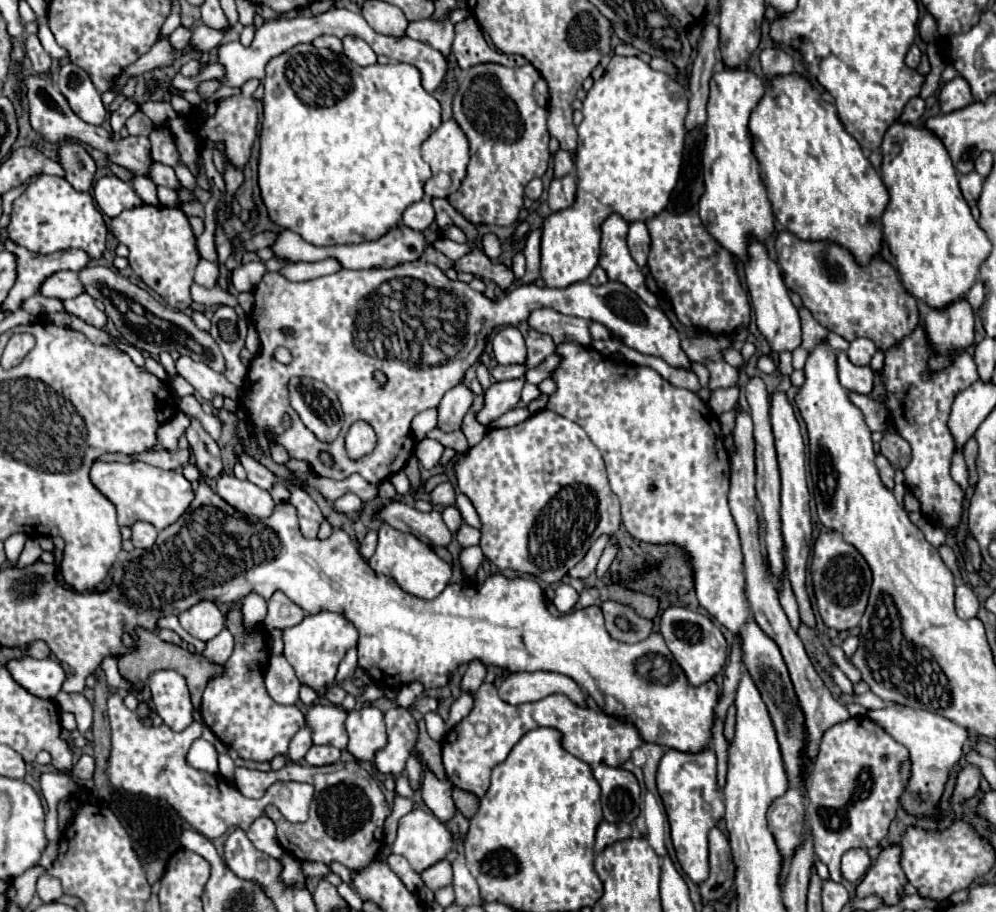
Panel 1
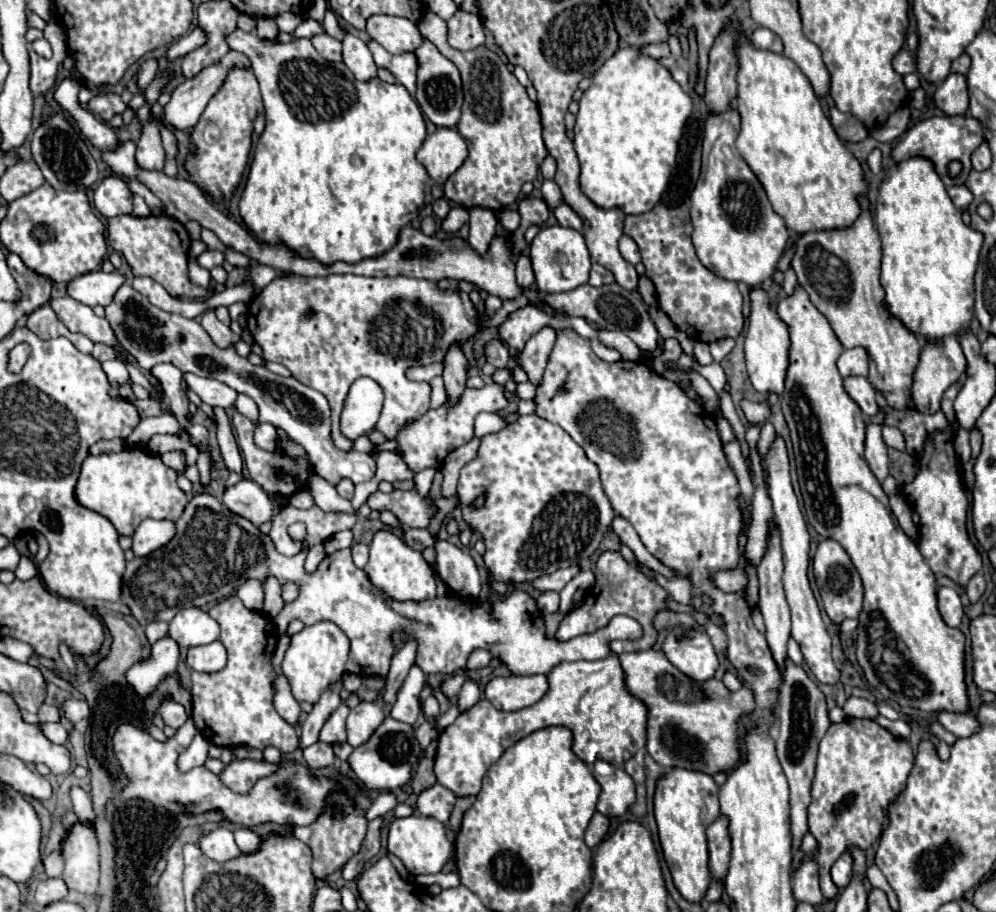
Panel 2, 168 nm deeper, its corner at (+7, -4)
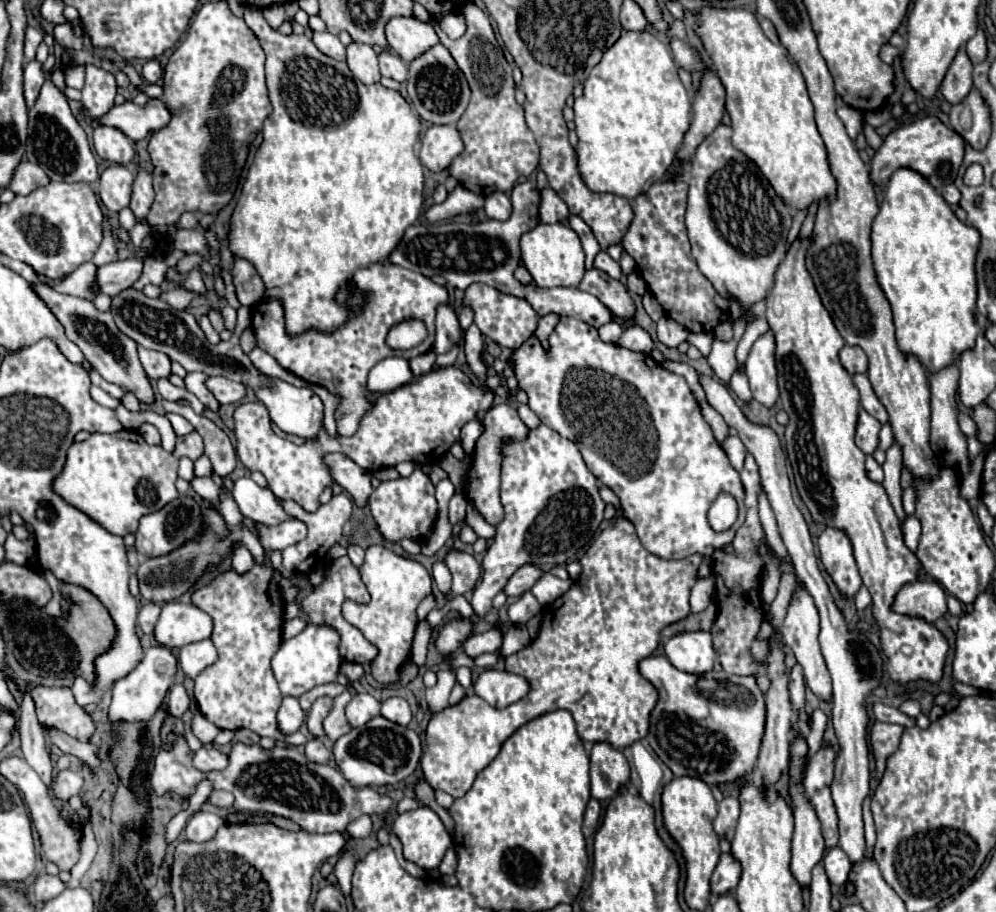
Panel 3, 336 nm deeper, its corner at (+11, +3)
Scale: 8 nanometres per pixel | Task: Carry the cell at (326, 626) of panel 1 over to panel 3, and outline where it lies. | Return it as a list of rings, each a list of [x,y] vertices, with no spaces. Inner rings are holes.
[[[308,625],[300,635],[282,641],[280,649],[272,657],[272,671],[276,675],[276,681],[280,685],[280,691],[284,697],[300,697],[302,693],[310,691],[316,685],[332,683],[336,681],[342,657],[338,653],[340,637],[336,629],[328,625]]]

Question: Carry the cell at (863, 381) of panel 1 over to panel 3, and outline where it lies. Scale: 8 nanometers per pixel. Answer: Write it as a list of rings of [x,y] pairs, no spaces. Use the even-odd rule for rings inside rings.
[[[854,375],[854,383],[856,383],[858,391],[860,391],[860,405],[862,405],[872,417],[876,417],[882,425],[888,423],[888,413],[886,413],[884,405],[878,401],[876,393],[872,391],[872,385],[870,385],[870,381],[868,381],[868,375]]]

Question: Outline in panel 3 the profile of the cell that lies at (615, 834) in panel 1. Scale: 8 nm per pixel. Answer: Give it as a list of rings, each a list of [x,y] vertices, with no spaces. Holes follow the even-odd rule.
[[[590,799],[588,807],[586,807],[586,813],[584,813],[584,827],[582,827],[584,835],[586,837],[594,835],[598,825],[600,825],[600,803],[596,799]]]

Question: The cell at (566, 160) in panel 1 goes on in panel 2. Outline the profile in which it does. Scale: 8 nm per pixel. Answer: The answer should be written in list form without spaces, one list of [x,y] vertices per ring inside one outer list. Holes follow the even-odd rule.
[[[544,180],[542,198],[550,208],[554,208],[554,206],[558,206],[562,202],[562,192],[560,192],[560,188],[558,188],[558,184],[554,180]]]

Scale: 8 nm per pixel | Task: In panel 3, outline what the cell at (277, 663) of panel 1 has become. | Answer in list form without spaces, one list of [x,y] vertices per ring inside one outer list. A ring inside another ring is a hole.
[[[284,697],[276,719],[278,719],[278,729],[282,735],[296,733],[300,729],[300,725],[304,723],[304,711],[302,711],[298,699]]]

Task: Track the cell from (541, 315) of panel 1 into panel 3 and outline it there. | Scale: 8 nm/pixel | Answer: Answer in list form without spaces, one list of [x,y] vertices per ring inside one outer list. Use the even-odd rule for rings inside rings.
[[[474,283],[464,291],[462,305],[470,307],[474,311],[474,323],[484,333],[484,337],[492,339],[500,347],[518,349],[538,327],[538,317],[540,315],[532,309],[532,305],[526,299],[506,295],[506,293],[498,293],[498,289],[482,285],[482,283]]]

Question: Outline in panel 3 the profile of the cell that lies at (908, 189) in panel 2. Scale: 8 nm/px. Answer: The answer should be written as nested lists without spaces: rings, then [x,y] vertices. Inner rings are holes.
[[[898,169],[872,223],[872,259],[886,293],[904,355],[916,357],[928,373],[956,365],[980,333],[976,323],[976,253],[980,233],[964,225],[934,187],[912,169]]]

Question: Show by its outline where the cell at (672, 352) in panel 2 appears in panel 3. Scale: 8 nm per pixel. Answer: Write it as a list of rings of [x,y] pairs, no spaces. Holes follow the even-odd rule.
[[[662,317],[658,321],[658,339],[666,345],[666,347],[678,347],[682,341],[688,339],[688,329],[676,323],[670,317]]]

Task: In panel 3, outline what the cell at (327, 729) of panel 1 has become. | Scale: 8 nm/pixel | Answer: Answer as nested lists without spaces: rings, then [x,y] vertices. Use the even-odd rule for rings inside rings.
[[[350,693],[338,695],[338,697],[334,699],[332,711],[330,711],[328,717],[324,719],[324,731],[326,731],[326,735],[328,735],[330,741],[336,741],[340,735],[344,735],[344,733],[348,733],[348,731],[352,729],[350,723],[346,721],[346,715],[344,715],[344,709],[346,709],[346,705],[350,703],[350,699],[352,699]]]

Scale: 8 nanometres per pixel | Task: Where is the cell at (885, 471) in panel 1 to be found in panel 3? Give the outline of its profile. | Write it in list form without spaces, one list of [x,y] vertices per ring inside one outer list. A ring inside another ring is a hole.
[[[862,407],[858,411],[858,425],[856,425],[856,445],[868,455],[874,453],[878,447],[878,433],[880,433],[880,423],[870,417]]]

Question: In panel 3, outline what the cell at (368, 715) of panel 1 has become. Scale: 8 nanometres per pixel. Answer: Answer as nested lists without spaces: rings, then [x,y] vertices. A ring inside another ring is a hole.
[[[358,693],[346,707],[346,717],[352,727],[368,723],[372,717],[380,715],[380,701],[376,701],[370,693]]]

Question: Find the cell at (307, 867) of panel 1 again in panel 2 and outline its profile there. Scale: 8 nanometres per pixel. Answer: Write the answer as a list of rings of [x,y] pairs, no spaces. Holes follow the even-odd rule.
[[[412,814],[408,818],[396,818],[390,824],[388,852],[398,856],[404,862],[406,870],[414,876],[438,874],[452,854],[452,844],[446,838],[446,830],[438,820],[426,818],[426,816],[420,816],[420,814]]]

